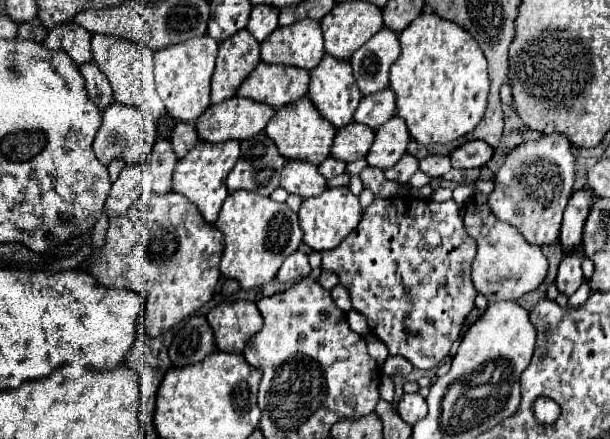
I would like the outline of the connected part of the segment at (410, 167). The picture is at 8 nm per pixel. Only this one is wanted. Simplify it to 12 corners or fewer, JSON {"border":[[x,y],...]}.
{"border":[[406,153],[394,167],[384,171],[386,179],[402,187],[418,171],[418,159]]}

